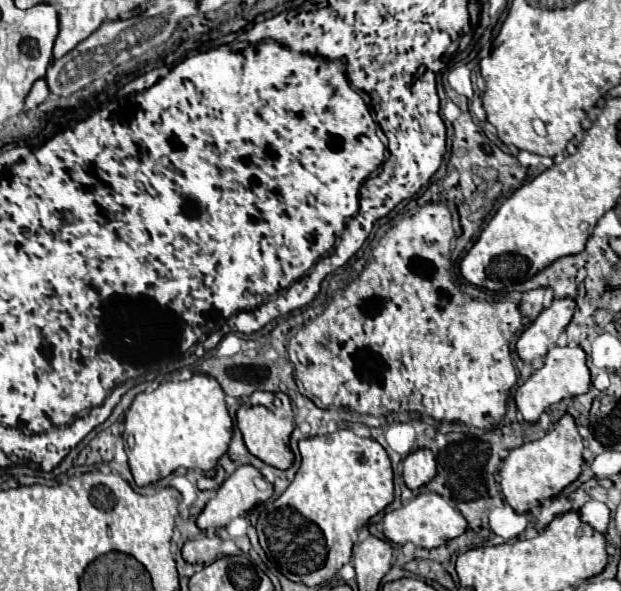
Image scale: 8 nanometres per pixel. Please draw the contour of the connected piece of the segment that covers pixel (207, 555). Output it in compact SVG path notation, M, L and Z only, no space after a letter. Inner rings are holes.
M203 536L195 540L187 540L183 546L183 558L189 564L211 564L219 558L219 536Z

